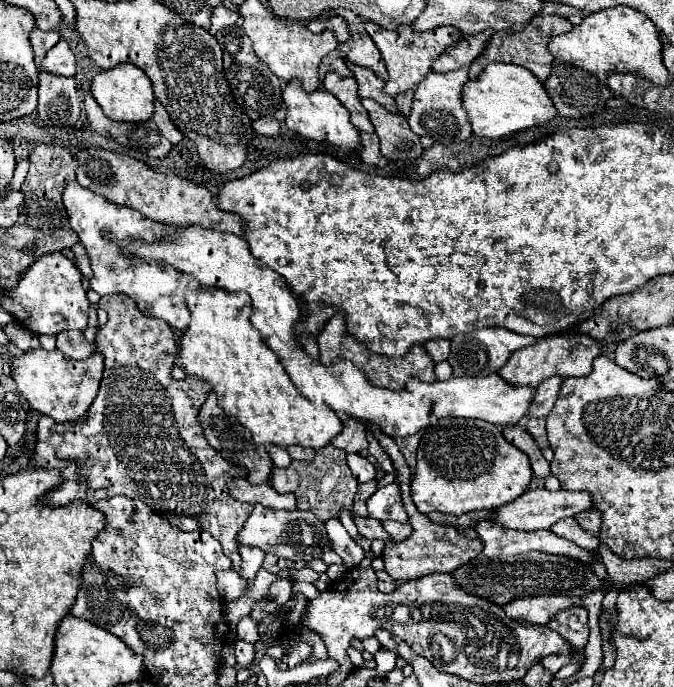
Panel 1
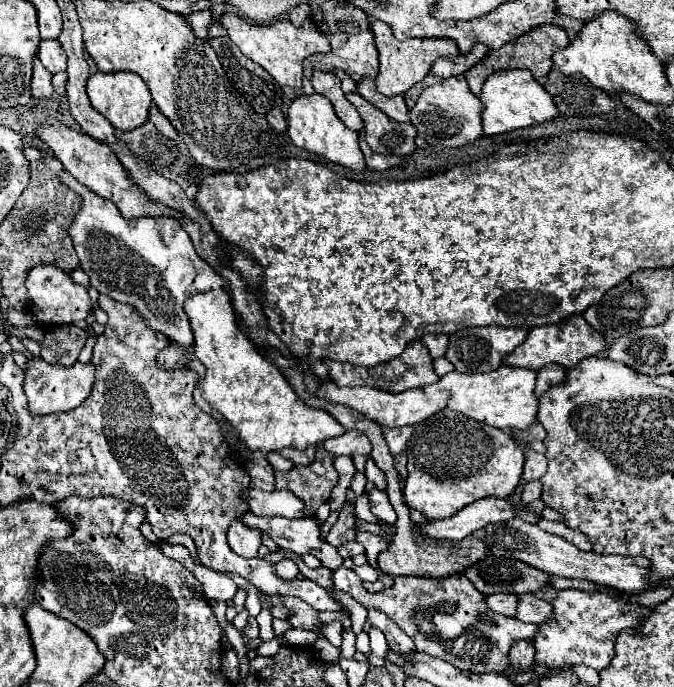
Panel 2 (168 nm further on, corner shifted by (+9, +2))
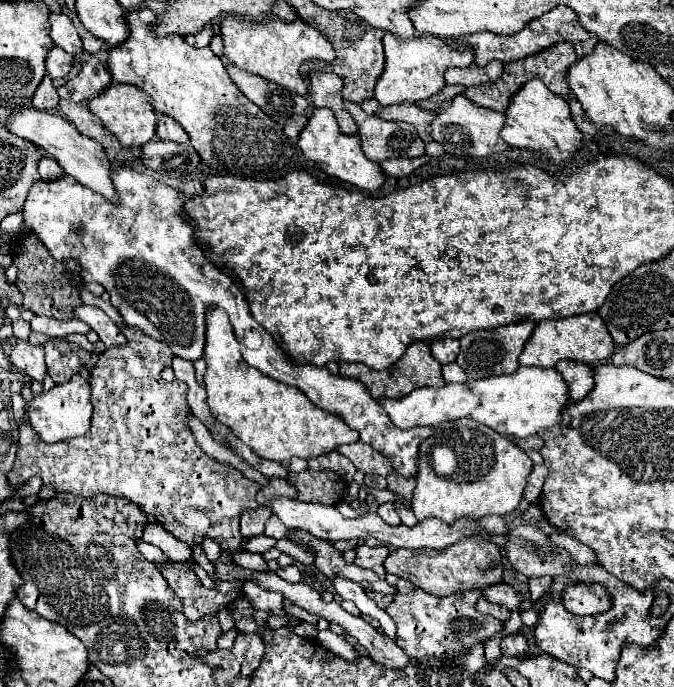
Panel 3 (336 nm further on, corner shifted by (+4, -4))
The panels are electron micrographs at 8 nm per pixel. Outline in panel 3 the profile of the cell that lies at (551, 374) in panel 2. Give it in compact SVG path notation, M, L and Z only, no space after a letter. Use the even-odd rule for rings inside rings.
M561 360L555 368L567 380L573 402L583 400L593 390L595 378L593 378L593 366L591 364L579 364L579 362L571 362L571 360Z

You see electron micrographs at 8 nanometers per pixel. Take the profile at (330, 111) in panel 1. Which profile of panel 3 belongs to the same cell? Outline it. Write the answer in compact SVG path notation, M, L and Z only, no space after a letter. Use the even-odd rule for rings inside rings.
M321 108L321 110L315 110L307 122L307 126L303 128L301 136L299 136L299 148L303 150L303 154L315 162L325 174L329 176L335 176L343 182L349 182L361 190L379 190L385 182L385 174L381 170L381 166L377 162L371 162L363 150L361 150L361 144L359 144L359 138L355 134L341 134L339 132L339 124L333 116L331 110L327 108Z

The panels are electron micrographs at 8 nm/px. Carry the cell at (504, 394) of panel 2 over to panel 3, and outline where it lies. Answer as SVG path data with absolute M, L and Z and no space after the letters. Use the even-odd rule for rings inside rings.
M521 366L513 374L489 376L483 380L469 380L467 386L481 396L479 408L471 414L473 420L493 428L501 436L527 438L541 428L551 428L561 424L561 412L567 408L569 386L563 376L555 368L537 368L537 366Z

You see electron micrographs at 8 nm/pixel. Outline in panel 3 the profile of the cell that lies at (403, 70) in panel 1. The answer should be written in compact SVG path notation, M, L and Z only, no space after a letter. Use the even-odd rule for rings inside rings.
M393 34L383 36L385 44L385 72L379 76L375 84L375 98L381 106L403 104L403 102L419 102L431 98L445 86L445 70L447 68L465 68L473 62L475 52L473 48L457 50L447 40L433 38L433 36L417 36L409 40L399 40Z

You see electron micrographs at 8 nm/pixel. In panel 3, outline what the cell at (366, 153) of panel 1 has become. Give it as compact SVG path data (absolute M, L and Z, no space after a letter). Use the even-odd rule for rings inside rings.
M427 154L419 156L419 158L391 158L391 160L383 160L381 166L387 176L407 176L413 170L417 170L419 166L427 164L429 160L431 158Z

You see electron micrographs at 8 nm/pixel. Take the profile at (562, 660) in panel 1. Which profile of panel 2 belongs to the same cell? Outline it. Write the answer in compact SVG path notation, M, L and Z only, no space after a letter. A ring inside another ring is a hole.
M560 590L554 604L554 620L546 622L534 638L536 664L548 668L564 668L572 664L584 664L594 670L602 670L614 658L614 640L620 630L634 628L650 612L644 606L628 604L622 598L614 598L604 592Z

